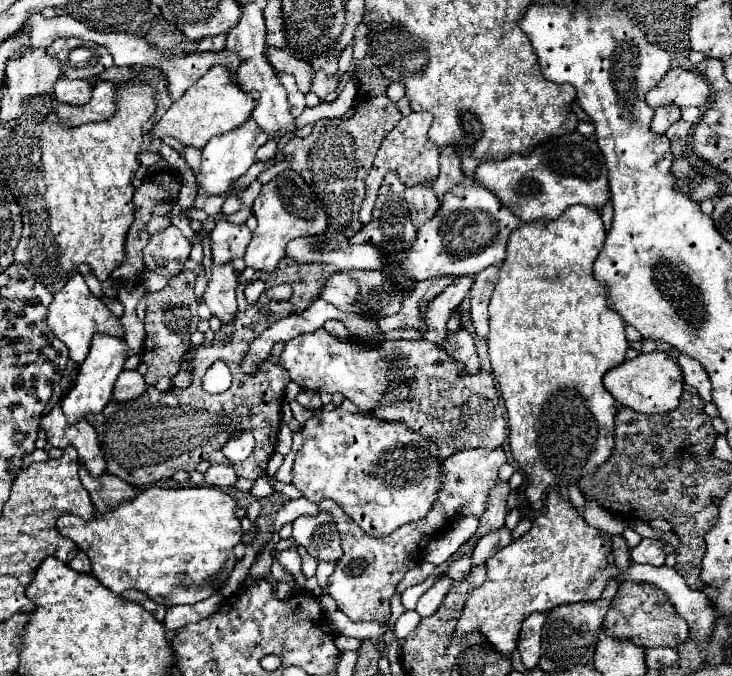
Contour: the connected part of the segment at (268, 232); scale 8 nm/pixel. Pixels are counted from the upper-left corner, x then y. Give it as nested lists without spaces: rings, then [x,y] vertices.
[[[285,170],[267,184],[263,184],[261,194],[253,204],[253,212],[259,224],[257,230],[253,232],[251,244],[247,246],[243,260],[245,266],[261,272],[271,272],[277,268],[277,264],[285,256],[285,246],[291,238],[315,236],[327,230],[327,216],[321,202],[315,198],[305,180],[293,170]]]

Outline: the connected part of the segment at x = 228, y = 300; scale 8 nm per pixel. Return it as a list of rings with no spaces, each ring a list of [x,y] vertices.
[[[211,262],[211,278],[205,288],[203,302],[209,306],[211,314],[217,316],[223,324],[231,322],[237,312],[235,288],[237,288],[237,272],[231,266],[231,262],[225,264]]]

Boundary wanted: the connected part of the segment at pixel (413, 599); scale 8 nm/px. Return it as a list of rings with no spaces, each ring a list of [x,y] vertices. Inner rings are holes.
[[[447,560],[447,562],[441,564],[441,566],[437,566],[437,568],[433,570],[433,574],[423,583],[410,587],[401,594],[401,602],[406,610],[415,610],[419,598],[435,583],[437,574],[441,574],[441,572],[447,568],[449,562],[451,562],[451,560]]]

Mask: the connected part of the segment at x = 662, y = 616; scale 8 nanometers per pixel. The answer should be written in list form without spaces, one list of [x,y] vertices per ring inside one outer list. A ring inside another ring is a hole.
[[[623,581],[609,606],[609,612],[603,620],[603,628],[609,636],[615,638],[627,638],[643,648],[653,646],[669,646],[677,648],[685,642],[689,628],[687,622],[675,612],[671,604],[667,604],[667,596],[661,590],[655,590],[655,586],[647,583]]]

